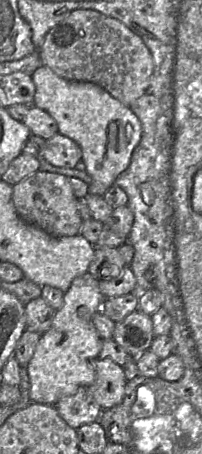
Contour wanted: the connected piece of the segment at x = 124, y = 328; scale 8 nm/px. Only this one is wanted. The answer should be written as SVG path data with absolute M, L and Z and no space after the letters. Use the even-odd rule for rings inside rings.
M139 310L115 324L113 339L133 358L149 350L154 338L151 316Z

